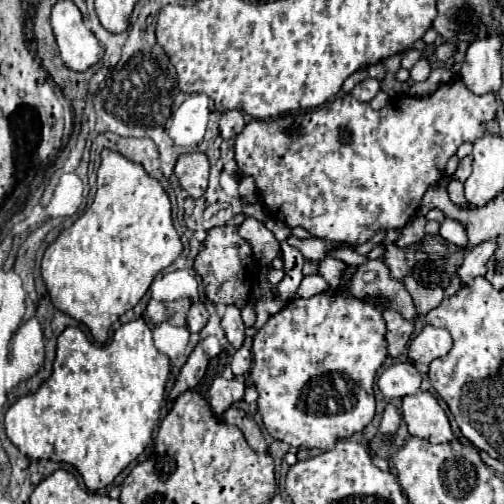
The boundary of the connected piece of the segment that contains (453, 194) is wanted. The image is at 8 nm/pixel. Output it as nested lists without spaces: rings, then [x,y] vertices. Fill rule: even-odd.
[[[453,178],[451,182],[449,182],[449,186],[447,186],[447,192],[449,192],[449,198],[457,204],[457,206],[465,206],[467,202],[465,202],[464,195],[464,186],[461,180],[457,180],[457,178]]]

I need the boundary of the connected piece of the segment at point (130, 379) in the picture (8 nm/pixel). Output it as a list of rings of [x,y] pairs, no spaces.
[[[143,318],[123,324],[115,330],[111,342],[103,346],[91,344],[79,328],[65,328],[57,338],[57,358],[51,378],[33,394],[23,396],[5,414],[5,430],[9,440],[21,454],[35,460],[67,462],[79,470],[85,486],[95,492],[109,486],[143,450],[153,442],[153,428],[159,424],[159,410],[165,398],[169,378],[169,358],[153,346],[151,328]]]

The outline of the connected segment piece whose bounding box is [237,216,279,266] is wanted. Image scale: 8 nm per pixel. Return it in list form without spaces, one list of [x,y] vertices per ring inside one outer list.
[[[245,218],[243,224],[237,228],[239,236],[245,238],[251,246],[253,246],[253,254],[255,258],[263,264],[269,266],[271,260],[277,256],[279,252],[279,242],[273,236],[271,230],[267,230],[267,226],[255,218]]]

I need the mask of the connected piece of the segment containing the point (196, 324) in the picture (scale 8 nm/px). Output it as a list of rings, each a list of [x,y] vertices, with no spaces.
[[[193,302],[191,310],[187,314],[187,328],[189,328],[189,332],[197,334],[207,324],[207,320],[209,320],[209,314],[207,314],[205,306],[201,302]]]

